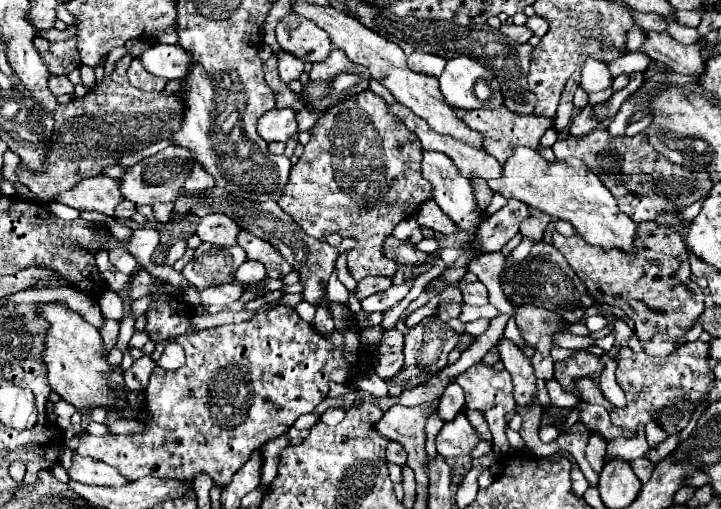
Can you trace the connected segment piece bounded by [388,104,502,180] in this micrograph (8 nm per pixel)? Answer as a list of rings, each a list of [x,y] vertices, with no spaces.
[[[390,104],[388,108],[412,132],[416,132],[424,150],[436,150],[436,152],[446,154],[456,164],[456,168],[460,170],[462,176],[480,178],[480,180],[494,180],[500,176],[502,166],[488,152],[480,152],[468,144],[462,144],[460,140],[434,132],[424,120],[420,120],[416,114],[412,114],[412,110],[404,108],[402,104]]]

